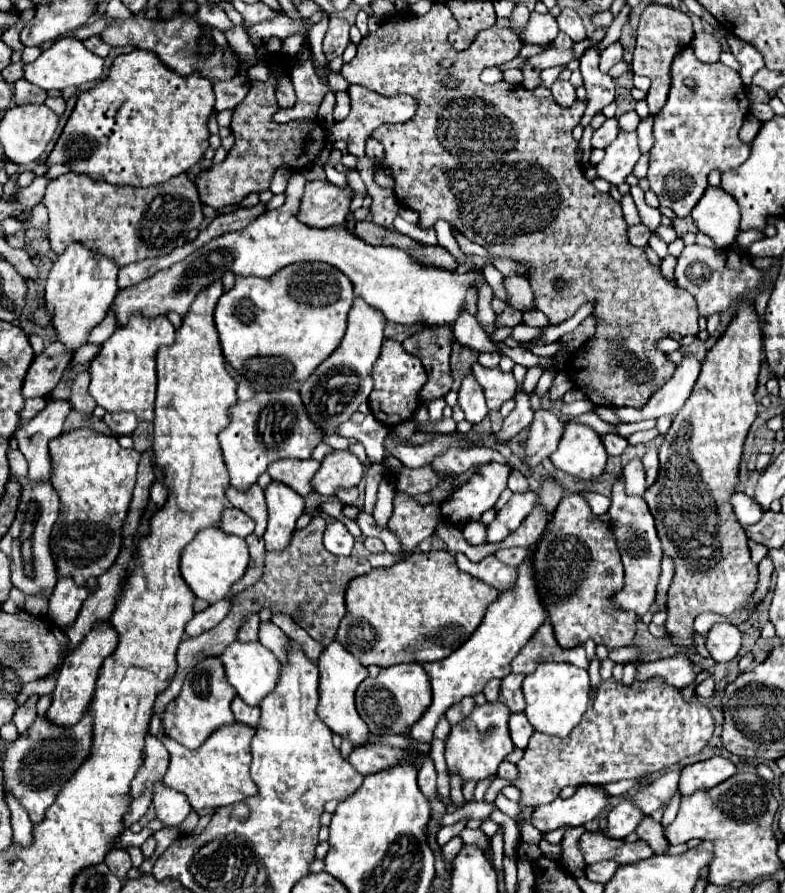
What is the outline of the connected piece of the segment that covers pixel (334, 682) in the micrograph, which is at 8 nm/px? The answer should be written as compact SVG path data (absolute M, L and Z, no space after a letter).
M338 640L330 642L324 652L318 658L318 670L320 670L320 684L318 684L318 692L320 692L320 704L318 704L318 718L336 734L340 734L342 738L350 738L354 746L362 746L366 744L366 736L368 736L368 726L366 722L360 718L360 714L356 712L354 706L354 692L358 688L358 684L368 678L368 670L366 666L362 666L362 662L352 656L344 646L340 646Z

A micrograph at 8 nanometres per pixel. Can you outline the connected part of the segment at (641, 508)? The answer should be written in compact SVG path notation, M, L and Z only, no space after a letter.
M620 474L612 486L612 504L608 508L610 516L610 530L616 538L618 550L622 554L622 564L624 564L624 588L612 594L612 604L620 610L632 610L638 616L644 616L656 596L656 584L660 578L660 560L662 560L662 546L656 534L654 518L650 514L650 508L642 496L630 496L624 490L624 476Z

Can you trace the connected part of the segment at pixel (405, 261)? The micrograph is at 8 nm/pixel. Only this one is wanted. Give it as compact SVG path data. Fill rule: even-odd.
M296 172L288 184L290 192L286 194L286 202L280 208L260 214L244 230L214 238L186 260L156 272L152 278L120 290L110 308L116 314L118 326L126 326L128 318L134 314L144 318L158 318L166 316L168 312L178 312L180 316L186 316L194 298L214 280L220 280L226 272L232 272L234 276L270 278L280 268L294 262L326 262L336 266L352 280L354 292L370 306L382 310L388 320L400 324L426 322L428 326L454 324L458 312L466 306L466 288L474 284L474 274L456 274L416 264L416 260L412 260L404 250L366 244L364 240L350 234L344 224L324 230L308 228L296 220L296 210L306 186L306 178Z

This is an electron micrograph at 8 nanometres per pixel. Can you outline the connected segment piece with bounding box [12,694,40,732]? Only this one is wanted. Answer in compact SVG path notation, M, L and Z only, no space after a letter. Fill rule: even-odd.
M32 694L22 706L18 706L16 708L16 712L14 712L14 724L18 726L18 730L20 732L24 732L24 730L28 730L28 726L34 722L34 718L36 718L36 704L38 704L38 694Z

